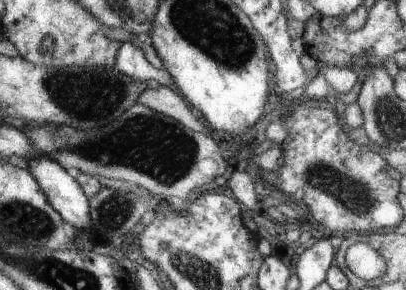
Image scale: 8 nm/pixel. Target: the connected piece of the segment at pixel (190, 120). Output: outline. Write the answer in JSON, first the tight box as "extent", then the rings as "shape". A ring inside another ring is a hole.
{"extent":[136,85,215,134],"shape":[[[159,85],[158,88],[147,88],[137,97],[136,103],[171,117],[195,132],[215,134],[205,119],[195,112],[176,89],[171,87]]]}

